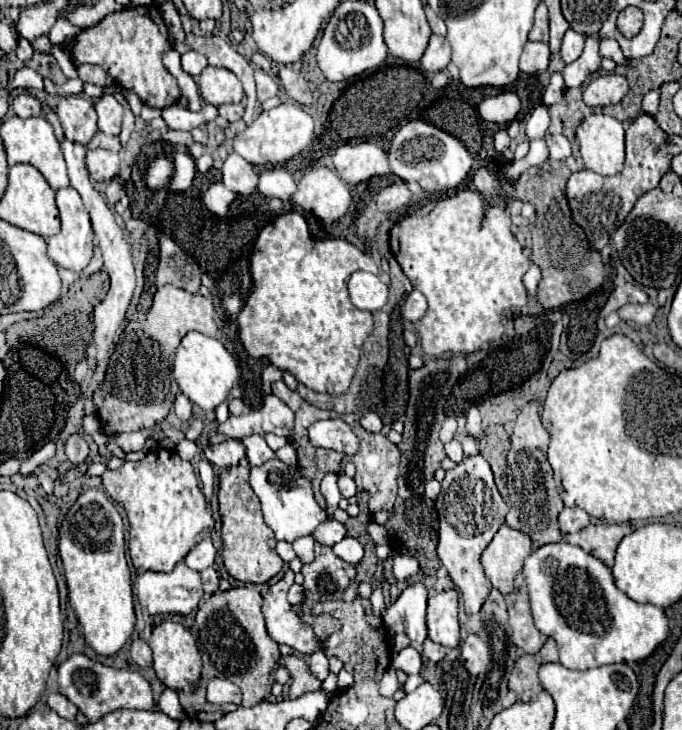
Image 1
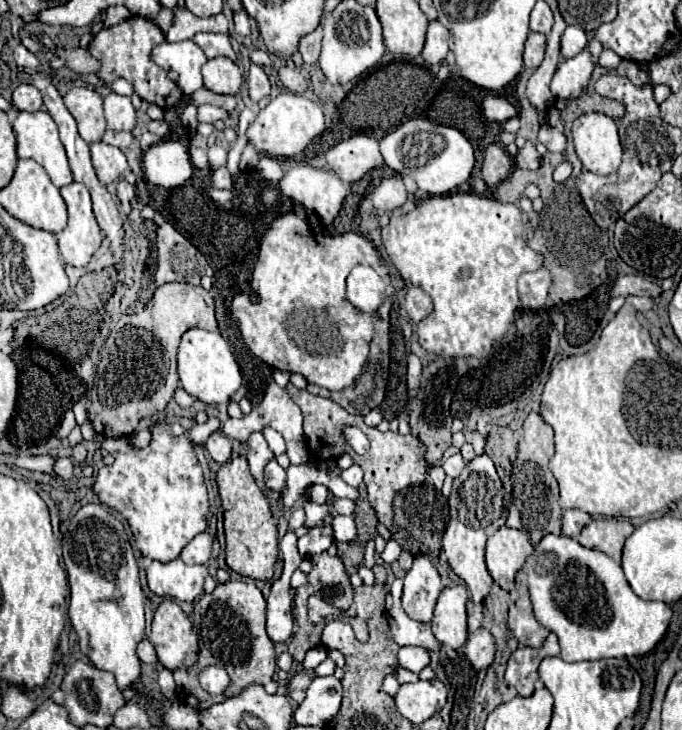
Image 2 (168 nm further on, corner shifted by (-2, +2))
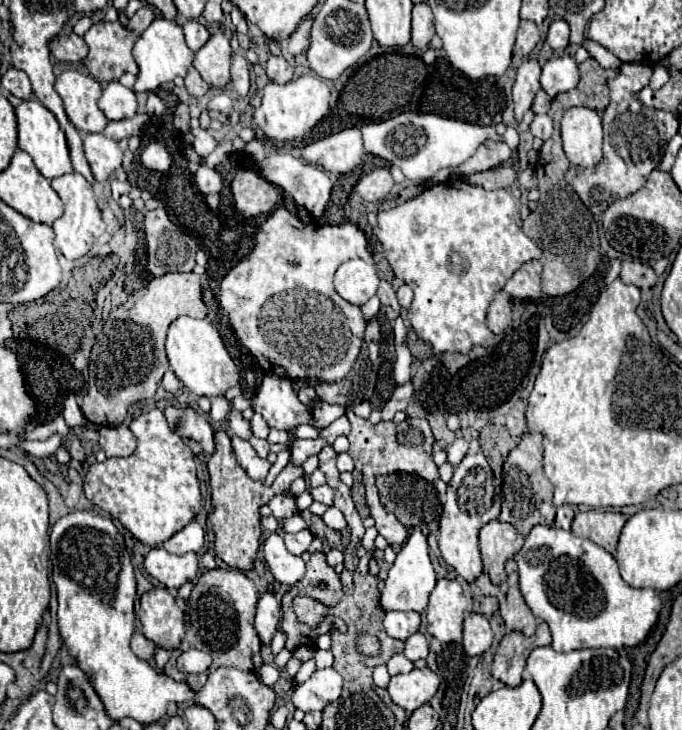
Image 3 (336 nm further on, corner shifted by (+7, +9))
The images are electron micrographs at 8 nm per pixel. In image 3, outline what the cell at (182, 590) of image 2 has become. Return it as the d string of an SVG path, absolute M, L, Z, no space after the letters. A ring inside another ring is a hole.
M153 547L145 555L145 569L151 577L161 581L167 589L179 589L183 583L193 581L199 571L199 559L195 553L173 555L163 547Z

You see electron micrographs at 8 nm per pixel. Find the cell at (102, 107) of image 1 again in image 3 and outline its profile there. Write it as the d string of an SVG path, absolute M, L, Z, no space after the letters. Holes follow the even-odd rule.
M111 81L101 95L99 101L101 111L105 113L107 119L127 119L135 117L137 113L137 97L133 89L123 87L119 81Z

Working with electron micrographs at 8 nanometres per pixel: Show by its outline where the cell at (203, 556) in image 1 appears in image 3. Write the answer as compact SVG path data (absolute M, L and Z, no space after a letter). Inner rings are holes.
M191 521L187 527L177 531L171 539L167 539L163 543L163 547L169 553L175 553L175 555L185 555L189 551L197 553L203 547L203 529L201 529L201 525L197 521Z

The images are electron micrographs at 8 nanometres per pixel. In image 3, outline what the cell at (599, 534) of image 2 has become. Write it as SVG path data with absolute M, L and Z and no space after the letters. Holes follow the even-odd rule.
M585 511L577 513L573 519L573 533L577 537L591 539L609 553L615 553L619 533L627 517L615 511Z

